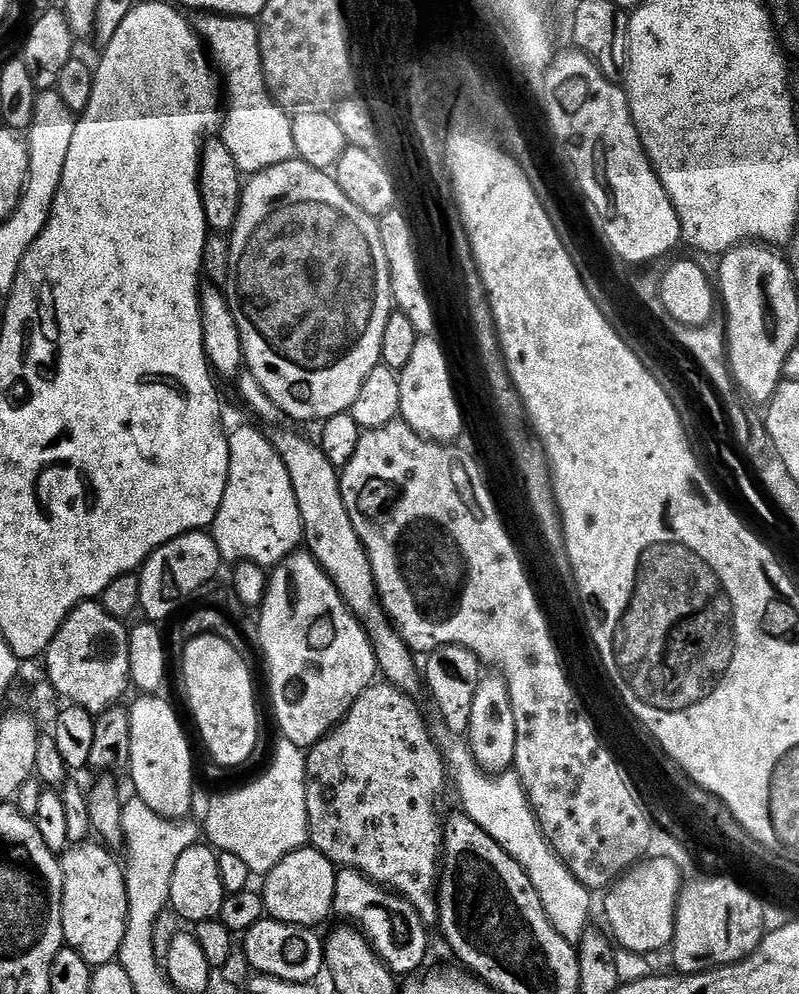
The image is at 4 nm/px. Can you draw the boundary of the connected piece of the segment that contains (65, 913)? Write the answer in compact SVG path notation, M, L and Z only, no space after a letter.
M95 843L69 847L59 857L60 873L64 876L64 888L60 894L64 943L93 966L113 963L119 957L128 925L124 868L103 843Z

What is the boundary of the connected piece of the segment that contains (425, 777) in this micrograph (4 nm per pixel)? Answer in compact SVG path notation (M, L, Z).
M373 682L368 689L353 702L348 715L316 744L307 749L304 765L306 766L306 814L308 815L308 839L311 847L316 848L332 861L333 864L344 870L355 870L361 876L385 889L391 890L395 895L405 899L416 909L425 925L432 926L438 920L438 877L441 870L442 857L442 815L440 816L440 799L444 796L444 787L449 787L450 777L444 766L444 759L439 748L432 741L432 734L427 721L420 717L420 710L409 693L387 682Z

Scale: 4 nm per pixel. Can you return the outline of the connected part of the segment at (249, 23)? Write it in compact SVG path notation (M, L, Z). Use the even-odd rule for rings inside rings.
M204 12L194 27L204 41L210 59L218 69L226 107L222 112L222 127L218 135L226 142L226 150L234 157L241 174L255 174L296 156L292 116L276 103L264 81L260 57L260 29L257 21L243 16L226 16Z

